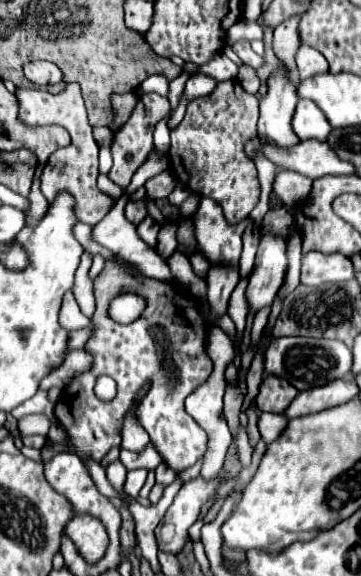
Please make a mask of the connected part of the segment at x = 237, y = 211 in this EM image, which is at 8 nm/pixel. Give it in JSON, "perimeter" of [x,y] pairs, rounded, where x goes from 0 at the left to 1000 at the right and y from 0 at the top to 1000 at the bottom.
{"perimeter":[[[615,141],[587,165],[532,172],[510,207],[471,231],[471,290],[488,314],[560,342],[593,345],[643,391],[676,384],[720,345],[709,290],[670,262],[709,238],[709,210],[715,172],[687,165],[659,141]]]}

